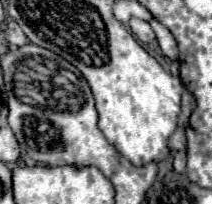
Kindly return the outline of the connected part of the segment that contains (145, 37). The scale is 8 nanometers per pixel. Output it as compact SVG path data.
M131 19L131 21L129 21L129 27L131 27L131 31L135 33L135 37L137 37L139 41L143 41L143 43L151 43L151 41L155 39L155 33L153 33L153 29L151 29L151 25L149 25L147 21Z

